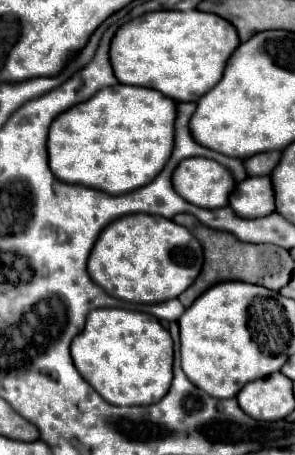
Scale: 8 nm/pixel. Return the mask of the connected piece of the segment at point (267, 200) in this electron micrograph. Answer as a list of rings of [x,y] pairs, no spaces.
[[[246,177],[230,195],[230,207],[244,219],[266,217],[276,211],[270,177]]]

